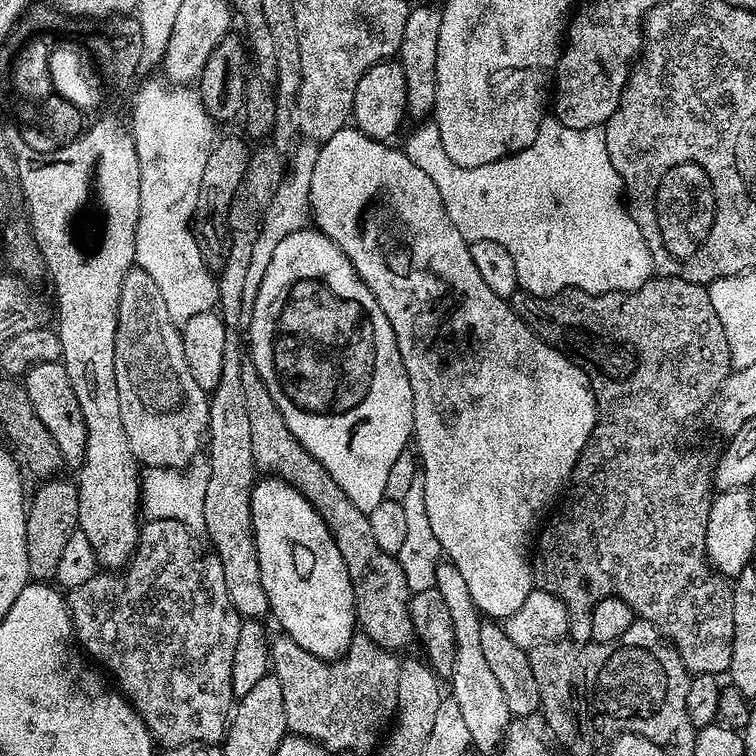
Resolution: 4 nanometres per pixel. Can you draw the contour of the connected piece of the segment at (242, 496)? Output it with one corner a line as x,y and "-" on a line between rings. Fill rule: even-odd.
235,335
226,338
225,357
222,358
222,378
210,394
208,402
208,435
206,437
206,502
202,506
204,532
211,551
222,562
226,577
226,594
244,618
264,618
269,615
268,599
258,570
256,532
252,529
252,488
258,479
254,450
250,443
250,422
246,411
246,397
242,386
242,344

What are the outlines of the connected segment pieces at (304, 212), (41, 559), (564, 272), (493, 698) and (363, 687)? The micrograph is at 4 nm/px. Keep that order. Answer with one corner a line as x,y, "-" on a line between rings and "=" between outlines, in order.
300,142
295,145
296,153
291,153
290,167
284,181
278,186
278,194
274,194
274,202
264,212
264,221
260,223
258,242
254,242
254,258
250,258
250,267
246,269
246,279
242,290
242,317
251,316
254,310
254,298
258,294
258,286
262,286
262,274
266,266
270,266
270,258
274,254
278,242
298,230
309,227
312,203
310,202
310,178
314,174
314,165
318,162
319,147
312,142
=
48,478
26,504
26,562
28,574
36,582
55,581
58,561
70,534
78,531
78,493
73,481
=
545,118
540,124
538,134
530,146
526,146
520,152
513,152
502,157
501,160
486,162
486,166
474,166
463,168
454,162
450,162
446,150
442,150
442,138
438,134
438,126
434,122
420,122
416,129
405,138
402,143
402,151
423,170
430,174
430,182
438,186
438,194
442,194
442,202
446,206
446,214
450,214
450,222
454,222
454,230
462,234
462,238
469,242
498,242
498,246
506,246
510,250
510,258
514,258
514,270
518,270
518,285
530,296
553,296
559,292
566,292
570,288
580,288
583,292
633,292
640,288
646,281
653,279
652,255
646,246
646,238
642,238
642,230
638,230
638,222
629,214
627,207
622,203
622,185
620,176
614,170
610,162
610,154
606,154
606,142
604,141
603,127
598,128
571,128
562,126
562,122
555,118
=
441,562
437,566
436,589
446,598
446,607
450,609
450,618
454,620
454,670
450,677
452,683
451,699
458,702
462,710
462,718
466,722
466,730
470,730
471,747
499,749
504,742
504,730
508,721
513,719
512,711
506,706
506,698
502,695
502,686
494,679
490,666
482,654
482,634
480,625
482,614
476,609
474,598
470,598
470,590
462,579
458,566
451,562
=
280,634
277,637
270,644
270,672
278,678
278,682
282,682
282,706
286,706
289,733
305,736
332,754
339,754
342,750
354,750
357,754
371,753
396,714
401,661
395,660
389,649
378,646
363,634
353,636
350,646
337,660
318,658
302,650
302,646
298,646
298,642
289,636

